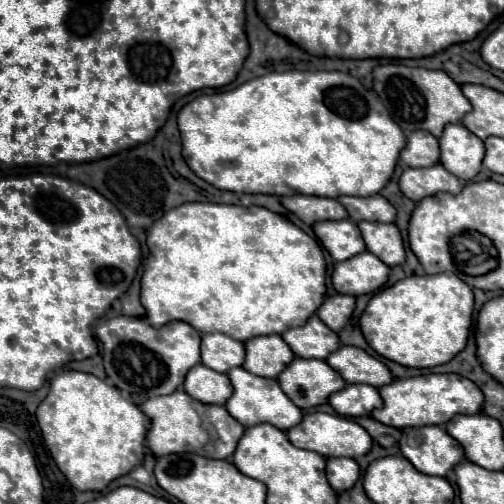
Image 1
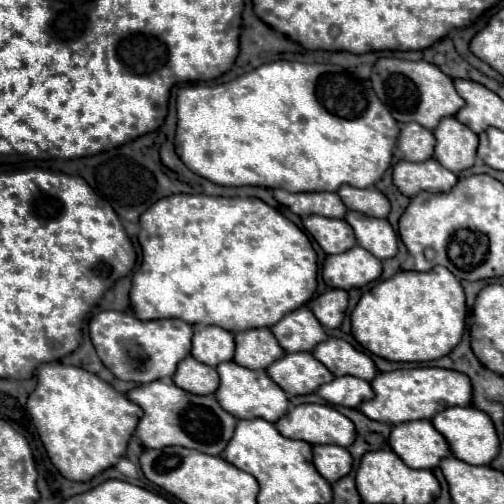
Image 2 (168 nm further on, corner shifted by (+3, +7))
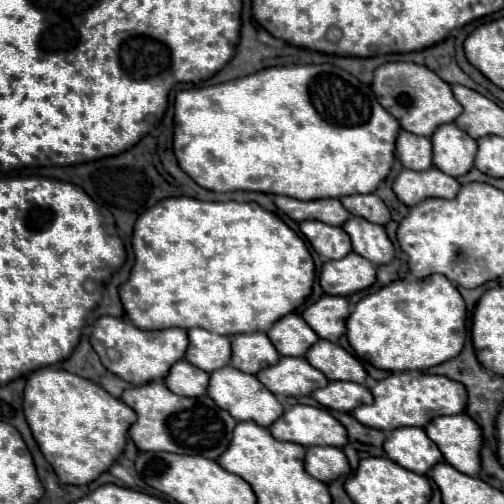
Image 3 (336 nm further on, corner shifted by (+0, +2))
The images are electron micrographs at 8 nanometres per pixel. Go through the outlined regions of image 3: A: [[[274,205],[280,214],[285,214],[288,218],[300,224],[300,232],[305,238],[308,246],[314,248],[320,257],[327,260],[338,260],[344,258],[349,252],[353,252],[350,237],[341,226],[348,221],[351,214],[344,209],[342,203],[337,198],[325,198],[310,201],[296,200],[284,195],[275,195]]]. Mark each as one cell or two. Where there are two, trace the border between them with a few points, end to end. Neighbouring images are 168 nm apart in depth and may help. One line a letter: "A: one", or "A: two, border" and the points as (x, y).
A: two, border (299, 223), (303, 220), (318, 219), (340, 227)

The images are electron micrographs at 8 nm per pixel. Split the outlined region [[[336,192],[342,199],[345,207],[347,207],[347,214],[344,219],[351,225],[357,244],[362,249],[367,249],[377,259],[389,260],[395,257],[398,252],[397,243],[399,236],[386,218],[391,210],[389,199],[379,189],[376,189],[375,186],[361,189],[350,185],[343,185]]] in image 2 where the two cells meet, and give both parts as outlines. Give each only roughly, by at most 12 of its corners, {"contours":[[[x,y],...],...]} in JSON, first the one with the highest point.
{"contours":[[[343,185],[336,192],[347,210],[386,218],[389,199],[375,186]],[[347,210],[357,244],[381,260],[397,254],[387,218]]]}

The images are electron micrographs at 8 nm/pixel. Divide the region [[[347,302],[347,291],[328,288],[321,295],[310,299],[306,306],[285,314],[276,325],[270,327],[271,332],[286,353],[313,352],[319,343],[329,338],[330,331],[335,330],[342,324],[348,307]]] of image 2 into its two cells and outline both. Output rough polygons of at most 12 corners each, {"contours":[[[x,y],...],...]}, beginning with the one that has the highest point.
{"contours":[[[328,288],[307,306],[330,332],[342,324],[347,291]],[[307,305],[270,328],[286,353],[313,352],[330,335]]]}

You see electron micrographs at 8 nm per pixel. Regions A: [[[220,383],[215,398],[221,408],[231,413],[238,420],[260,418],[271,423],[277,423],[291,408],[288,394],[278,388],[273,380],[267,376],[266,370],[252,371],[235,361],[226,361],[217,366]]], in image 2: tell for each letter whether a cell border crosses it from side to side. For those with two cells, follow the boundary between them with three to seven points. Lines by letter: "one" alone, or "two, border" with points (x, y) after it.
A: one

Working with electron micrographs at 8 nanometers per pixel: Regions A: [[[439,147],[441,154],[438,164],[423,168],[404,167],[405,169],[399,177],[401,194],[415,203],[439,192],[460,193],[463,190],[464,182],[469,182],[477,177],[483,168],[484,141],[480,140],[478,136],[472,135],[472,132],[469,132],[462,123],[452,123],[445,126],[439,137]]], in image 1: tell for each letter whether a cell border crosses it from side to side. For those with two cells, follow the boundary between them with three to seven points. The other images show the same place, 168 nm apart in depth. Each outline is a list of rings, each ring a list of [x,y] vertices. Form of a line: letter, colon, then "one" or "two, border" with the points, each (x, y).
A: two, border (438, 163), (441, 163), (463, 182)

